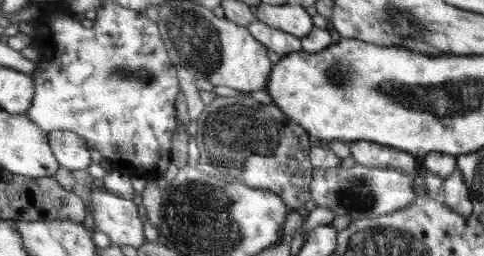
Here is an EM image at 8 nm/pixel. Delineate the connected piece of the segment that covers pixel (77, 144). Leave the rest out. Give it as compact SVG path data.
M69 130L48 133L48 142L59 166L67 169L87 169L91 165L84 137Z

